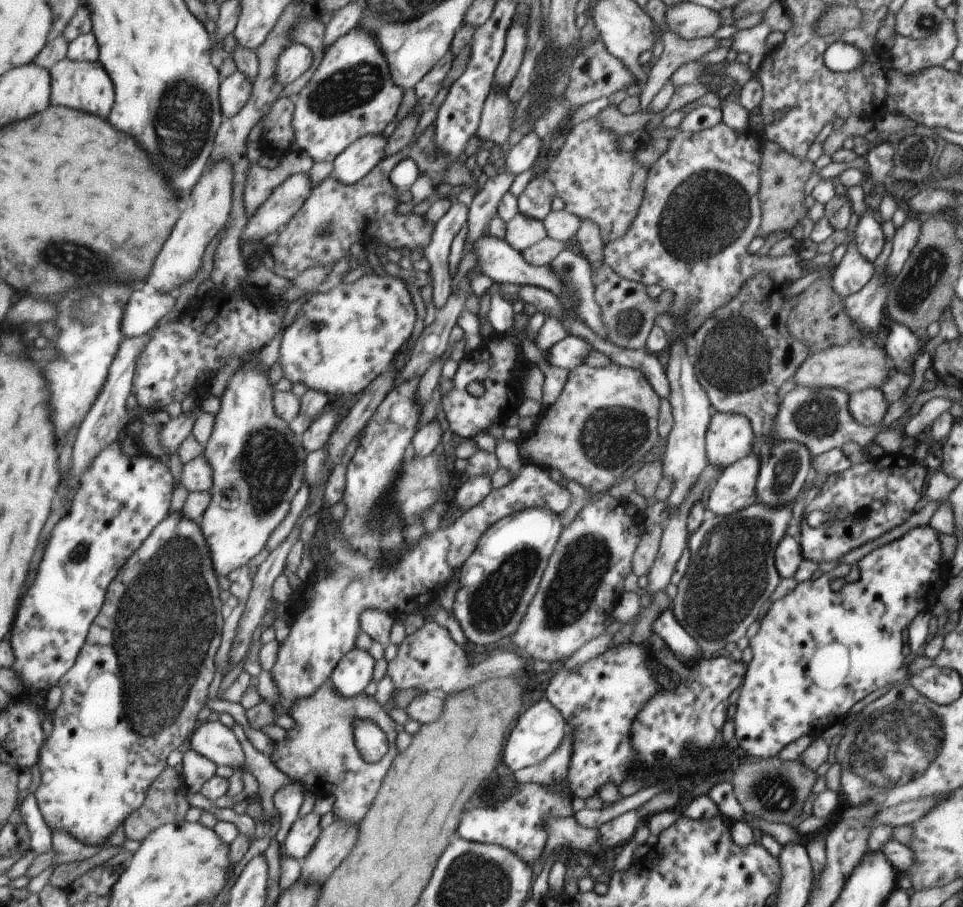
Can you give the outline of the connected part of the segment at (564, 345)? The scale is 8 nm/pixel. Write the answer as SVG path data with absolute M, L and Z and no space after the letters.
M568 335L544 352L545 358L552 366L560 366L571 371L580 367L594 346L580 336Z

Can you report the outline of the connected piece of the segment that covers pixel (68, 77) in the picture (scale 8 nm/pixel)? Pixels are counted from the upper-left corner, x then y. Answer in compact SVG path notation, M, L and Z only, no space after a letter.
M66 58L51 69L53 72L54 104L64 104L70 108L78 108L102 118L110 118L112 108L116 104L116 81L102 61L78 62Z

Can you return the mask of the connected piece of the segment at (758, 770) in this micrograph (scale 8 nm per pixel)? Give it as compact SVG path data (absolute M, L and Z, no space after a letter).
M777 756L762 759L760 762L746 762L734 770L731 784L732 794L736 794L738 804L746 813L753 814L760 820L773 823L791 824L794 818L802 814L804 802L816 788L817 775L798 761L780 760Z

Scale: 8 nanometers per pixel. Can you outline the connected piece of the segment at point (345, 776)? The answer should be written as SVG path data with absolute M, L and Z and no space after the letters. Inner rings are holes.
M332 682L322 686L312 698L296 700L296 706L290 715L296 721L296 726L287 731L286 741L274 741L274 752L271 757L274 764L295 779L300 777L306 788L312 786L318 790L326 790L328 794L330 792L336 794L334 814L339 820L360 824L373 806L390 765L398 753L396 722L388 716L388 712L382 708L374 696L366 696L362 692L354 698L346 698L338 692ZM356 718L374 722L386 734L389 740L388 752L378 762L368 763L360 756L354 742ZM330 770L334 770L332 776L330 776Z

